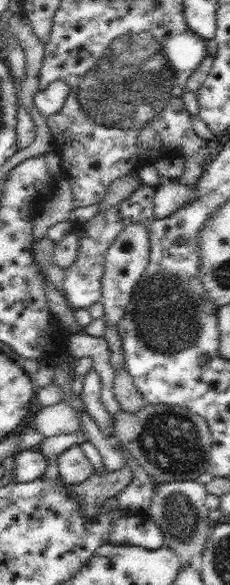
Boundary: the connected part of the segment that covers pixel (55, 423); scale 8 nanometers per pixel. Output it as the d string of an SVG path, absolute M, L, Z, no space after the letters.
M59 402L54 405L41 407L37 412L35 420L29 424L39 434L50 437L58 434L82 432L80 415L66 402Z

